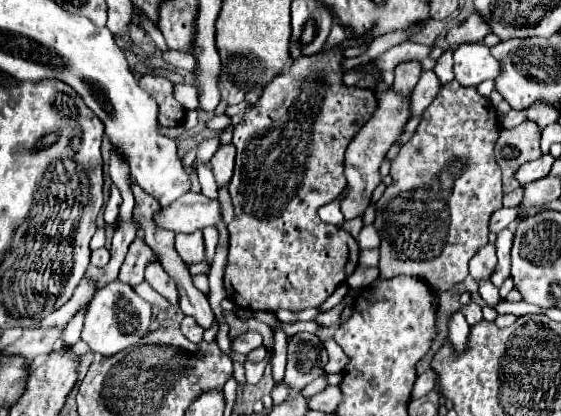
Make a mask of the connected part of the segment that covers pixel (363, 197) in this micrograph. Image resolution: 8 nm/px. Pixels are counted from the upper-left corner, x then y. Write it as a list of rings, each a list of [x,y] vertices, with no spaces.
[[[393,85],[387,91],[381,91],[375,95],[377,95],[377,109],[375,109],[373,117],[361,127],[361,131],[355,135],[355,139],[349,143],[349,147],[345,151],[345,177],[347,177],[347,185],[351,189],[347,199],[341,205],[345,219],[353,219],[357,215],[363,215],[363,211],[367,209],[373,189],[381,183],[379,165],[385,159],[391,145],[399,139],[403,125],[411,117],[411,97],[399,95]]]

